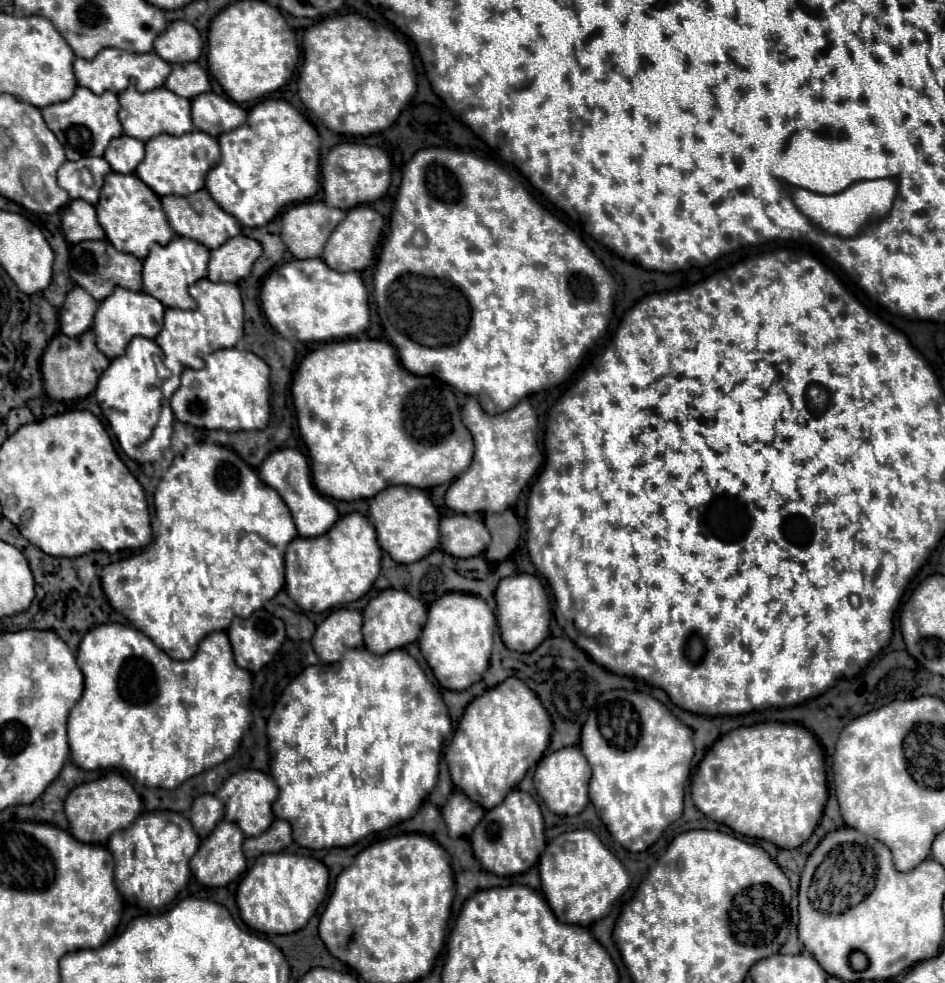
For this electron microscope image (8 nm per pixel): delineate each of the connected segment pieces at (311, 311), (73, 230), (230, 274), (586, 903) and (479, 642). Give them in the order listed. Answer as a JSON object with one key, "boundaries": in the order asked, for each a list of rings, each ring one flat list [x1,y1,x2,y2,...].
{"boundaries":[[[291,259,269,273,261,287,261,309,269,325,285,339,333,341,363,333,369,327,369,295,357,271,337,273,323,259]],[[69,201,61,213,61,229,69,243,105,239,105,231,97,225,95,207,87,201]],[[245,235,233,237,233,241,225,241,225,245,211,251,207,279,237,283,249,277,253,263,261,255,261,251,263,251,261,243]],[[577,829,555,837,539,861,541,891,561,923,589,927,609,915,613,903,627,891,629,875,621,861,591,829]],[[445,593,429,607,429,619,421,633,419,647,441,687,451,691,463,691,473,683,481,681,489,667,493,647,495,615,491,607,475,595,467,593]]]}

